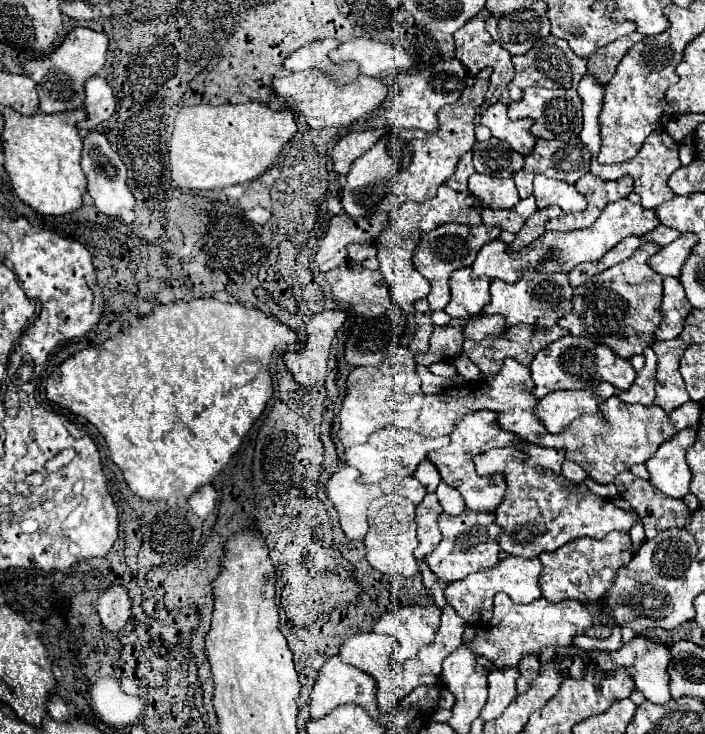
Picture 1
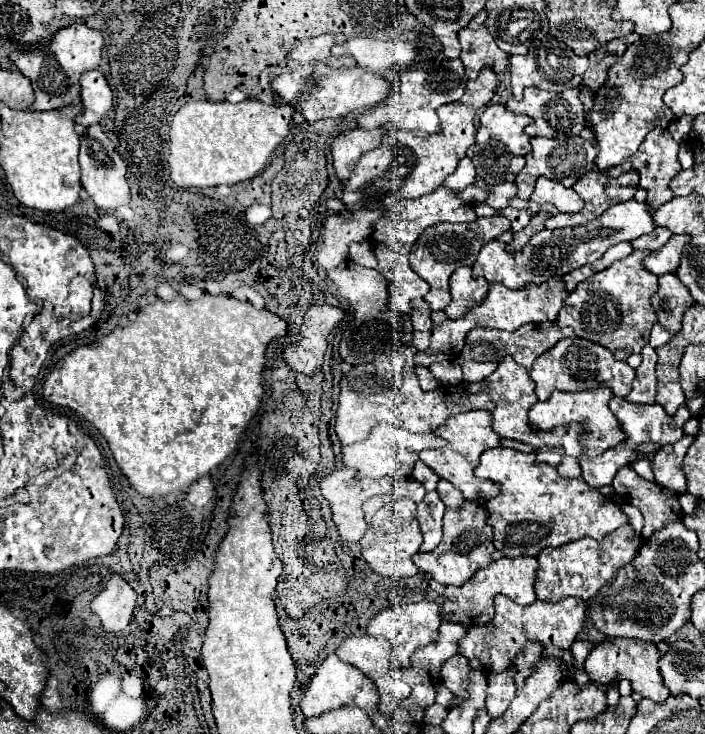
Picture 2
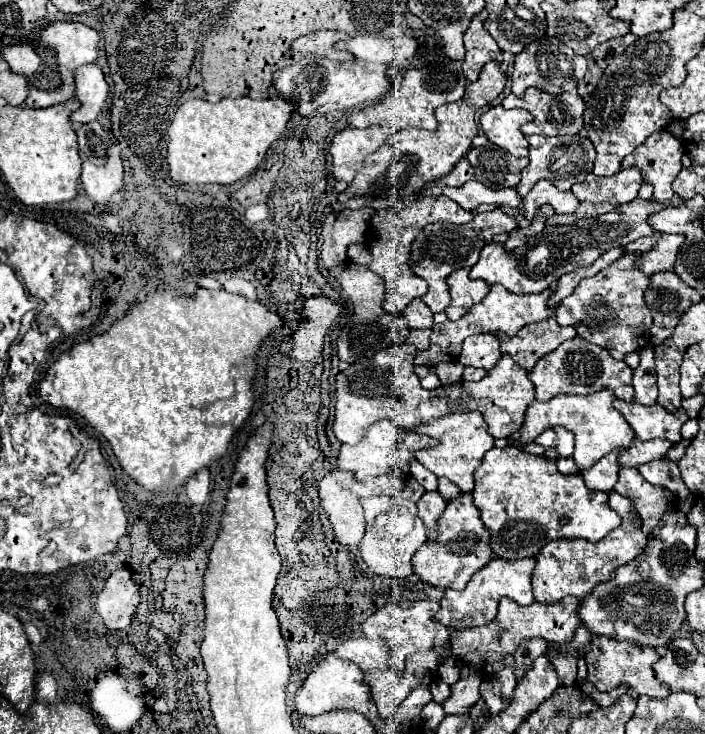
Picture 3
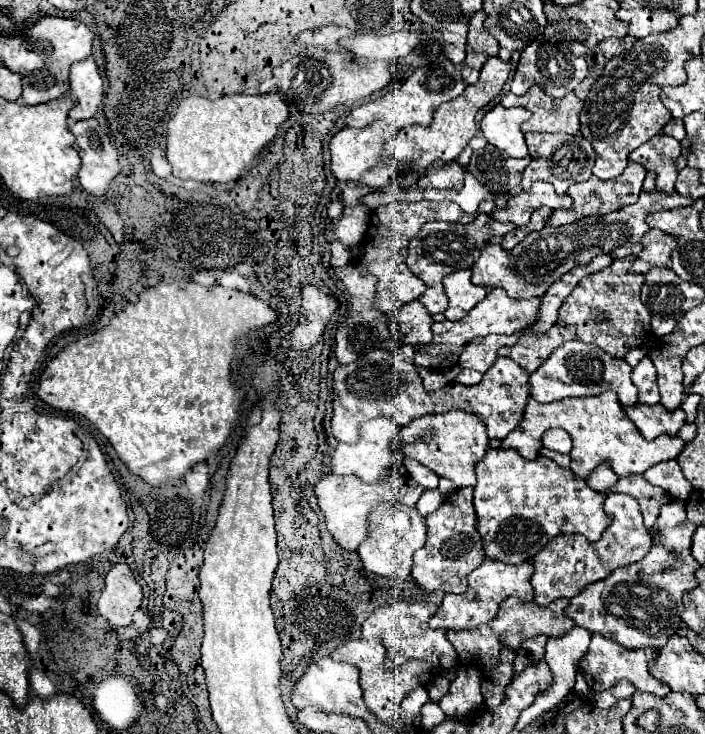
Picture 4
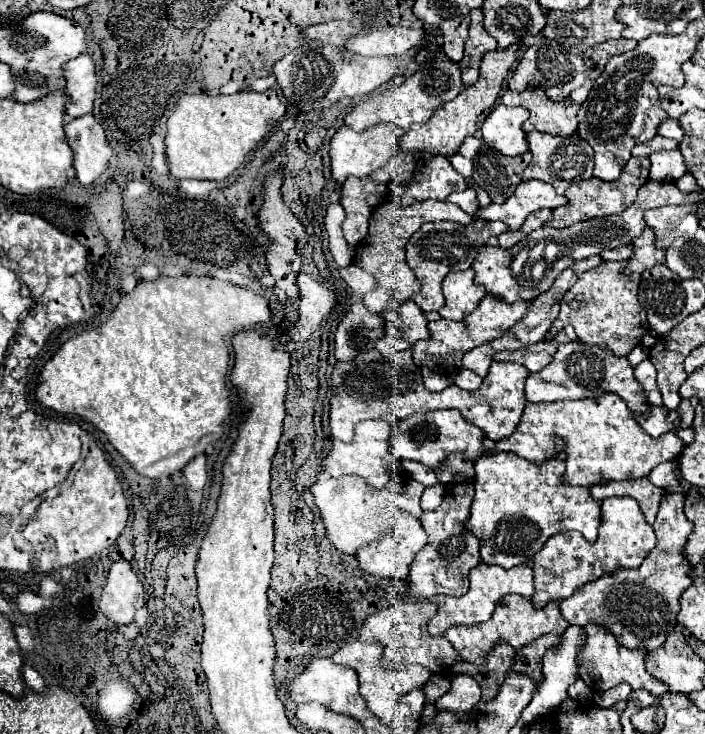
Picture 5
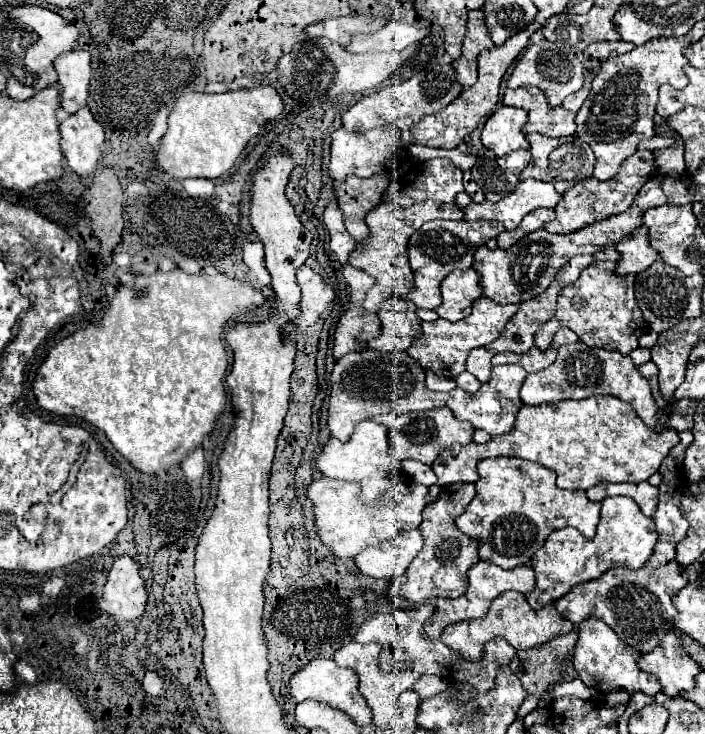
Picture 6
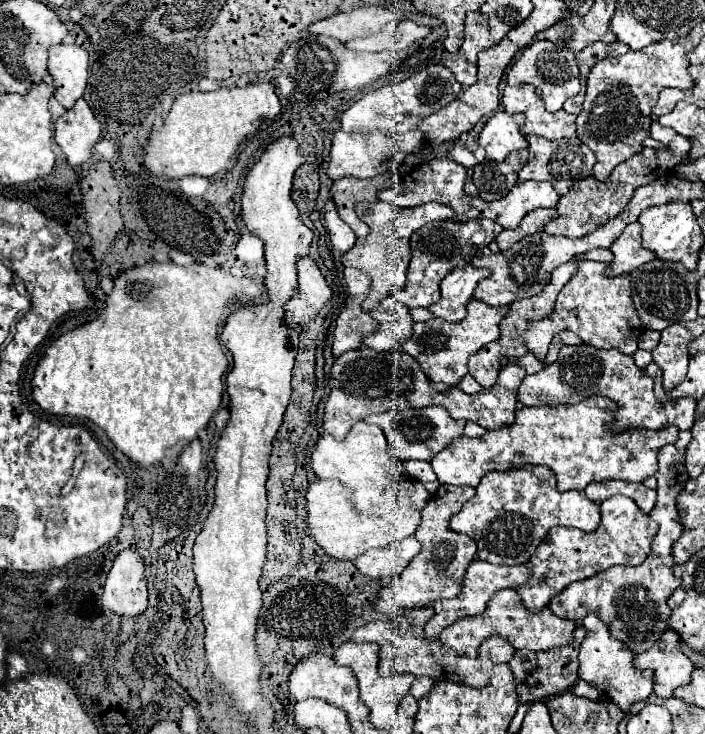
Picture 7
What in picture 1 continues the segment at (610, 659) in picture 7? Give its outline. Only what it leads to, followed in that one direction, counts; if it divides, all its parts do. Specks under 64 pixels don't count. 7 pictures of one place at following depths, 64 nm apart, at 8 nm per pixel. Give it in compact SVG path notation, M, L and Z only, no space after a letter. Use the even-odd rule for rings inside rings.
M636 636L628 642L624 642L624 646L620 650L614 652L604 652L604 650L596 650L590 654L592 662L598 664L604 672L614 672L618 668L626 668L628 674L632 676L636 690L640 690L650 702L654 704L668 704L672 700L670 696L670 676L668 676L668 662L670 662L670 648L662 642L654 642L650 638L644 636Z

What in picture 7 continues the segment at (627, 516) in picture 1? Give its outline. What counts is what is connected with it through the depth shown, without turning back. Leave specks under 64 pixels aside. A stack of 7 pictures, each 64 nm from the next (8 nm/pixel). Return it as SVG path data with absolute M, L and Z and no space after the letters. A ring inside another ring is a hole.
M526 464L504 472L486 472L476 486L476 496L450 520L450 528L472 536L478 544L478 558L498 558L492 564L512 566L526 564L538 544L554 526L572 526L584 532L594 532L600 522L600 504L586 498L584 492L558 492L556 476L546 466ZM528 558L528 560L500 560Z

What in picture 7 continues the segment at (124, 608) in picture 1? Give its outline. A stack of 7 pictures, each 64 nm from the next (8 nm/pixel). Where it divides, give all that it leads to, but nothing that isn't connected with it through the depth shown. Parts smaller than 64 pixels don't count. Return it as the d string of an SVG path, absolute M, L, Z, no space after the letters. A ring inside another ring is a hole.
M122 550L104 584L100 600L103 610L118 616L138 616L148 606L144 562L134 550Z

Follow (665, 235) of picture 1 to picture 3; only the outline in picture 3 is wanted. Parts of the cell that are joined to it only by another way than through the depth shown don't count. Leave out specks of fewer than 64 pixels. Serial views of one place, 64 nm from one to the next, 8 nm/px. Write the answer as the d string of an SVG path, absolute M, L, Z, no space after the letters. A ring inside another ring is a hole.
M654 232L654 234L650 234L650 236L646 236L646 238L638 238L636 242L632 242L632 244L628 244L628 246L624 246L628 252L648 252L648 250L652 250L656 244L658 244L658 240L662 238L662 232Z

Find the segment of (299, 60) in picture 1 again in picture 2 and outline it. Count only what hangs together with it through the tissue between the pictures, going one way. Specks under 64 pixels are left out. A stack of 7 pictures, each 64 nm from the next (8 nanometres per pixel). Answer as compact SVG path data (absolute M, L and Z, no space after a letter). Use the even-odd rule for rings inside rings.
M322 34L310 40L300 42L290 54L288 60L296 62L296 64L308 64L308 62L324 62L330 68L354 68L356 60L342 56L342 58L334 58L330 54L330 46L344 42L344 36L330 36L330 34Z

